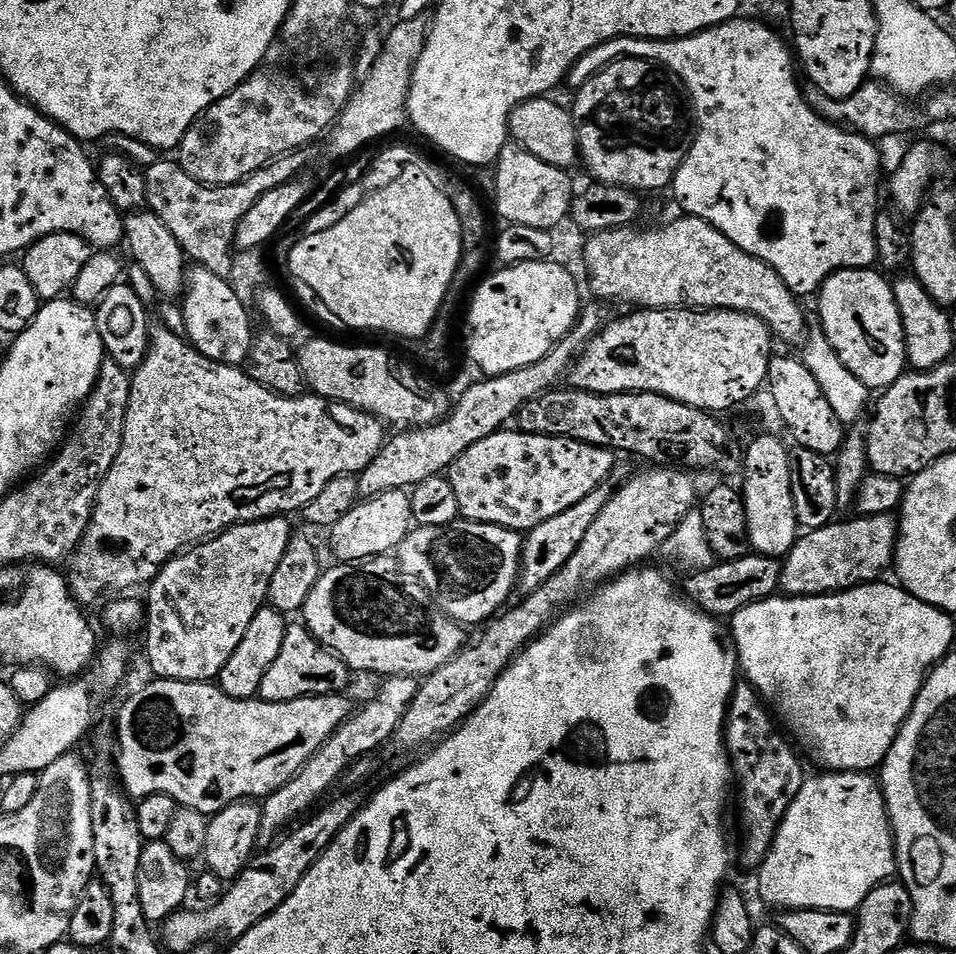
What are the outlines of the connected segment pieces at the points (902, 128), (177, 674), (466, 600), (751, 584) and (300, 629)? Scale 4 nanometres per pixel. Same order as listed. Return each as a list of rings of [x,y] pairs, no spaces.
[[[866,82],[848,100],[835,100],[820,92],[817,88],[809,87],[806,95],[808,105],[820,116],[834,124],[847,126],[862,136],[867,136],[873,142],[880,142],[883,136],[896,136],[899,132],[912,132],[920,124],[920,112],[915,108],[915,103],[901,98],[883,82]]]
[[[287,515],[271,516],[265,520],[255,520],[254,522],[246,522],[245,524],[234,524],[230,528],[225,528],[217,536],[211,537],[183,552],[178,556],[172,557],[167,564],[161,568],[151,584],[147,585],[148,600],[146,599],[146,632],[148,628],[148,664],[152,667],[151,675],[161,680],[181,680],[182,682],[212,682],[217,679],[222,670],[222,666],[226,666],[226,662],[230,662],[230,654],[234,650],[238,650],[238,642],[242,642],[242,637],[246,635],[246,626],[250,626],[250,621],[254,618],[254,614],[258,614],[258,610],[268,604],[268,591],[270,590],[270,578],[274,576],[278,564],[282,561],[282,556],[286,554],[287,547],[294,535],[294,529]]]
[[[458,518],[446,526],[413,527],[400,544],[398,559],[400,570],[423,586],[441,612],[461,626],[483,625],[513,599],[520,576],[521,543],[521,533],[510,528]]]
[[[749,554],[737,560],[721,560],[712,568],[693,572],[687,578],[683,591],[696,607],[717,618],[731,618],[747,604],[777,595],[780,586],[781,561],[774,556]]]
[[[289,623],[286,638],[282,638],[282,650],[274,658],[274,666],[266,670],[262,678],[259,699],[266,702],[286,702],[303,696],[335,696],[345,691],[350,669],[319,640],[313,638],[303,623]]]

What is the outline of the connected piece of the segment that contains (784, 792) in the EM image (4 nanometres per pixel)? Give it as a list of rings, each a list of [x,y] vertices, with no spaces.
[[[747,682],[737,683],[732,692],[732,701],[728,704],[724,743],[738,788],[740,784],[740,824],[748,828],[748,848],[738,852],[738,856],[752,870],[759,869],[764,863],[772,848],[772,839],[784,820],[784,812],[790,810],[806,779],[806,771],[800,765],[795,750],[788,745],[789,737],[779,730],[773,713],[766,707],[760,693]]]

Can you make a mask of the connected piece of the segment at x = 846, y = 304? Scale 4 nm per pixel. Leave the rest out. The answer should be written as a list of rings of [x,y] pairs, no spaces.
[[[844,268],[829,276],[818,293],[818,324],[824,329],[824,337],[834,346],[838,358],[842,358],[842,366],[870,390],[889,388],[909,367],[898,302],[891,283],[883,278],[872,268]]]

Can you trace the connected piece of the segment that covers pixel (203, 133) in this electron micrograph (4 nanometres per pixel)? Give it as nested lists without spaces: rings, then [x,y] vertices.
[[[351,63],[336,64],[333,68],[328,68],[325,72],[320,72],[317,76],[308,76],[305,80],[299,80],[296,76],[291,76],[288,72],[264,72],[265,70],[257,70],[252,75],[247,76],[230,94],[226,94],[226,98],[222,98],[218,102],[214,102],[200,117],[190,126],[190,130],[186,130],[186,134],[182,138],[178,149],[178,163],[181,168],[186,170],[186,174],[190,174],[190,178],[194,178],[203,184],[211,184],[219,186],[221,184],[238,184],[250,174],[254,174],[260,168],[264,168],[272,161],[277,160],[280,156],[287,156],[290,152],[298,152],[307,149],[307,144],[312,144],[316,139],[323,137],[325,133],[331,129],[339,116],[344,112],[345,106],[352,98],[354,91],[354,68]]]

